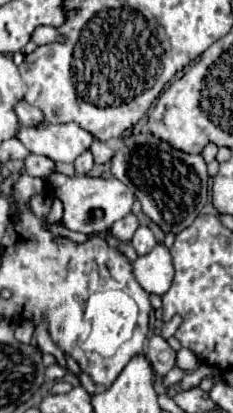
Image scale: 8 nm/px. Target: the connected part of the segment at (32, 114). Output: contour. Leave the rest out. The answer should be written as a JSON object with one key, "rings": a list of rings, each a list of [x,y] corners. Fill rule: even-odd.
{"rings":[[[24,100],[20,104],[16,104],[16,114],[18,114],[18,118],[20,118],[20,122],[24,126],[36,126],[36,124],[44,122],[42,110],[32,106],[32,104],[28,104],[28,102],[24,102]]]}

